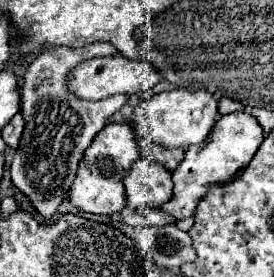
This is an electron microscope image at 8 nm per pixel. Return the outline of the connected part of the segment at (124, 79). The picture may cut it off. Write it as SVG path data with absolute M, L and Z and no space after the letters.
M101 57L101 59L87 59L77 65L67 77L67 91L79 99L99 101L117 93L133 95L141 91L149 91L159 81L159 73L147 61L133 61L125 57Z

